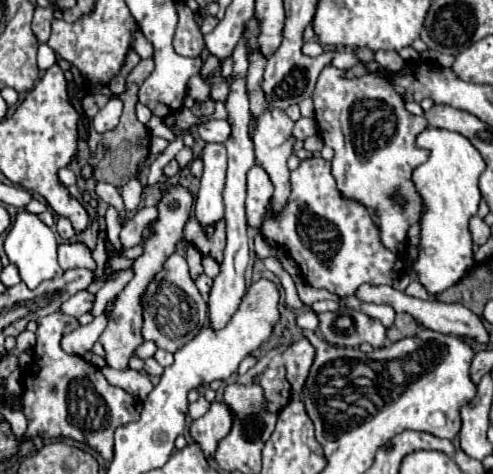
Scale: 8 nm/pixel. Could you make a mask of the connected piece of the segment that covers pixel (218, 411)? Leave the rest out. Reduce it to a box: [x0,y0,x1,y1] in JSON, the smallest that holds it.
[191,402,233,458]

